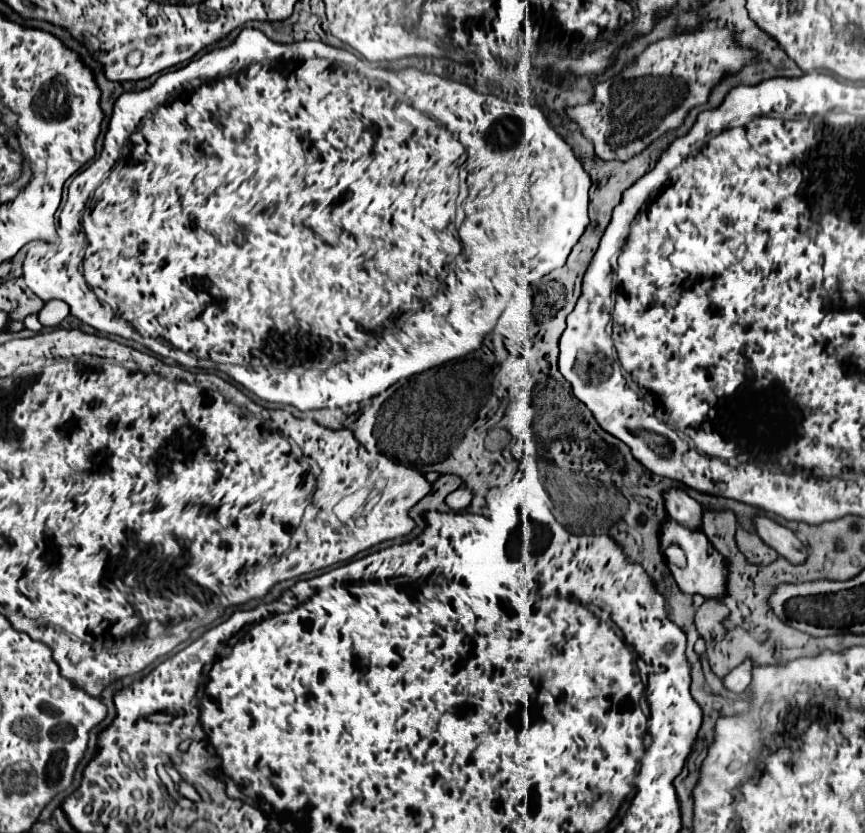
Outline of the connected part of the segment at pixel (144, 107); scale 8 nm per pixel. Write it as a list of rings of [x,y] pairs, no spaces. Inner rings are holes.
[[[241,29],[241,33],[237,35],[237,39],[231,45],[213,49],[213,51],[205,53],[203,57],[193,59],[189,65],[185,65],[185,67],[181,67],[177,71],[163,73],[149,89],[127,91],[115,101],[113,117],[111,117],[109,129],[107,129],[107,133],[103,137],[101,155],[95,159],[93,165],[89,165],[87,169],[78,174],[69,186],[66,205],[57,220],[57,235],[59,235],[57,243],[45,243],[45,241],[31,243],[29,251],[27,251],[27,257],[25,257],[25,263],[23,263],[23,277],[25,277],[27,287],[35,295],[39,295],[43,301],[51,301],[51,299],[65,301],[71,307],[71,315],[73,317],[77,317],[81,323],[91,325],[93,329],[97,329],[101,333],[119,335],[119,337],[125,337],[125,339],[139,339],[155,355],[173,359],[175,363],[179,363],[181,367],[187,367],[187,369],[199,367],[199,369],[215,369],[215,371],[227,373],[233,381],[237,381],[239,385],[243,385],[245,389],[255,393],[259,399],[269,401],[269,403],[293,405],[299,411],[327,409],[327,407],[333,409],[333,407],[345,407],[345,405],[351,405],[351,403],[359,403],[359,401],[371,399],[371,397],[383,393],[387,387],[391,387],[399,379],[423,373],[423,371],[433,369],[437,365],[443,365],[443,363],[447,363],[451,359],[463,357],[469,351],[475,351],[483,343],[485,335],[493,331],[499,315],[507,307],[509,291],[511,291],[509,287],[515,285],[515,279],[525,277],[529,283],[533,279],[533,285],[537,285],[545,275],[549,275],[551,271],[555,271],[555,269],[565,265],[573,245],[579,241],[579,237],[583,235],[583,231],[585,231],[585,227],[589,223],[589,217],[587,217],[587,191],[589,191],[589,187],[591,187],[591,179],[589,179],[587,171],[583,169],[579,159],[573,155],[571,147],[549,125],[547,117],[543,115],[543,111],[539,107],[521,105],[521,103],[509,103],[509,101],[497,99],[493,95],[481,95],[481,93],[473,91],[471,87],[467,87],[463,83],[447,81],[447,79],[441,79],[439,75],[421,73],[421,71],[417,71],[413,67],[405,67],[405,69],[399,69],[399,71],[391,71],[391,69],[383,69],[383,67],[375,67],[373,69],[369,63],[361,61],[353,53],[337,49],[337,47],[331,47],[331,45],[325,45],[321,41],[307,41],[305,39],[305,41],[295,41],[295,43],[275,43],[275,41],[271,41],[269,37],[265,37],[257,29]],[[453,133],[457,133],[459,141],[455,139]],[[533,169],[535,169],[535,201],[533,201],[533,195],[531,195]],[[505,253],[521,253],[519,255],[521,257],[521,265],[517,267],[517,277],[513,273],[511,281],[509,281],[509,273],[505,277]],[[489,257],[495,261],[495,265],[489,265]],[[453,259],[455,259],[455,267],[447,275],[449,263]],[[127,325],[131,329],[135,329],[139,335],[133,335],[133,337],[127,335]]]

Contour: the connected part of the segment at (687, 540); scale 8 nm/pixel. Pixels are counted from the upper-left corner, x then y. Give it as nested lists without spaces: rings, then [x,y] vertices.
[[[667,517],[661,525],[661,549],[667,549],[673,543],[677,543],[687,555],[685,567],[671,567],[671,573],[683,593],[689,593],[689,595],[699,593],[703,597],[717,597],[717,593],[725,593],[725,589],[723,589],[725,587],[725,561],[721,559],[721,553],[717,553],[717,549],[713,549],[713,545],[709,543],[709,539],[705,537],[705,533],[701,529],[685,527],[685,525],[677,523],[675,519]]]

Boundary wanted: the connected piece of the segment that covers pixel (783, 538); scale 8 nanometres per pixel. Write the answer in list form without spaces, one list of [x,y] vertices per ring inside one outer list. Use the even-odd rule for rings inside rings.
[[[755,515],[753,525],[755,525],[755,531],[759,533],[759,537],[765,543],[769,543],[769,547],[773,547],[779,555],[787,557],[791,563],[805,561],[807,553],[805,553],[801,541],[787,527],[775,523],[773,519],[769,519],[765,515]]]

